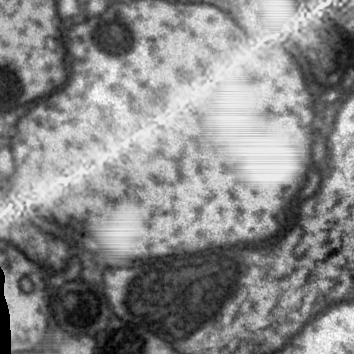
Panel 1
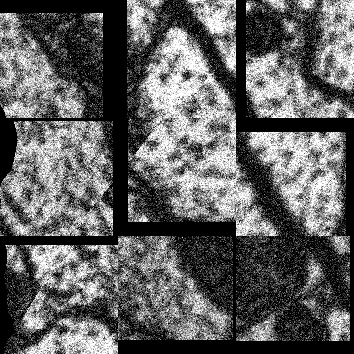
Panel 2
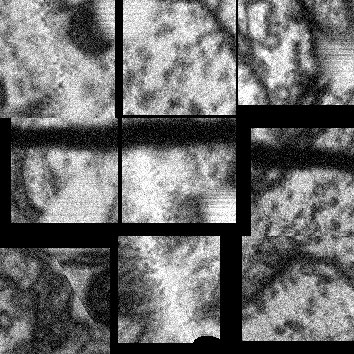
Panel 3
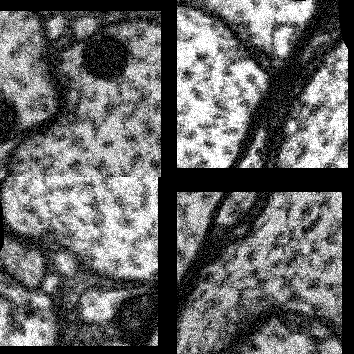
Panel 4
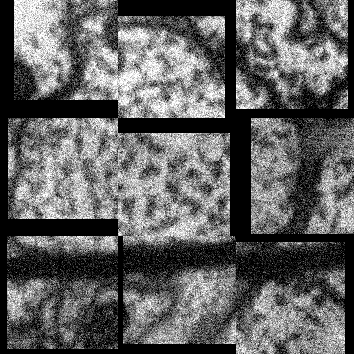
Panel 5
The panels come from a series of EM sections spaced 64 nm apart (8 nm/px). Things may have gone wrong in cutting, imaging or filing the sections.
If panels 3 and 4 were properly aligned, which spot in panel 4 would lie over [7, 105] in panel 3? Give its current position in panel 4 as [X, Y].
[18, 123]

